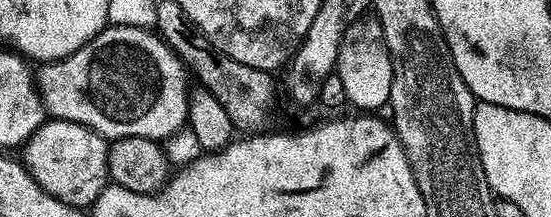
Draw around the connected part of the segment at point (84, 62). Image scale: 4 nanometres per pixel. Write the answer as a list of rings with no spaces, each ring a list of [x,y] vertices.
[[[110,24],[96,33],[79,51],[61,61],[44,62],[36,70],[35,86],[46,114],[58,121],[79,123],[106,139],[151,137],[164,139],[186,124],[189,99],[185,89],[187,70],[181,58],[161,40],[156,32],[139,27]]]

